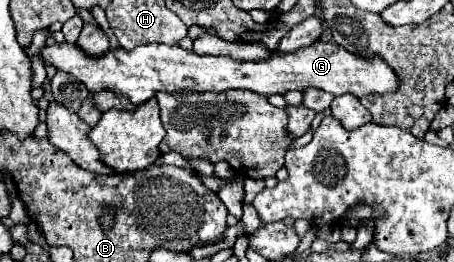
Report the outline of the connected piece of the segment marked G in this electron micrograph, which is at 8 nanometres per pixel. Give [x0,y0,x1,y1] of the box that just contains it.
[41,42,401,104]

